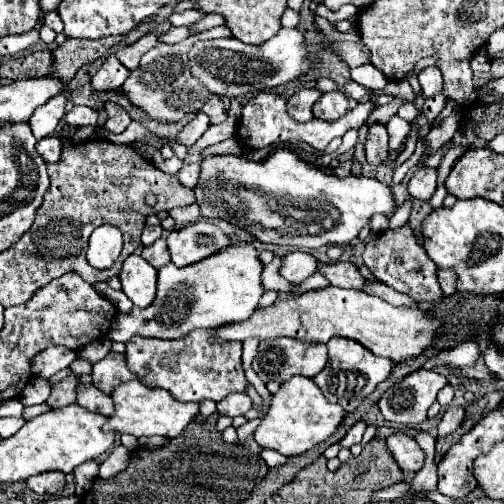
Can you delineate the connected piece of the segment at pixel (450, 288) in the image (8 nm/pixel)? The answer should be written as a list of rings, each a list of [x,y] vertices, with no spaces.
[[[452,269],[438,270],[437,276],[444,297],[453,295],[456,292],[456,273]]]

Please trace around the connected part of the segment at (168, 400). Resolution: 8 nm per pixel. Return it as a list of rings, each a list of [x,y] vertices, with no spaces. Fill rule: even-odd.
[[[138,379],[118,385],[110,397],[114,401],[114,413],[108,417],[104,431],[128,433],[132,437],[178,437],[198,411],[198,403],[180,403],[162,389],[144,389]]]

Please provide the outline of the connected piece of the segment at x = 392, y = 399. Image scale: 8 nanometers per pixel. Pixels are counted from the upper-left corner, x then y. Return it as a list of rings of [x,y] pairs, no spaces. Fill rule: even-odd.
[[[418,369],[390,387],[378,401],[386,421],[400,425],[416,425],[426,419],[428,407],[436,401],[438,391],[446,385],[446,377],[434,371]]]

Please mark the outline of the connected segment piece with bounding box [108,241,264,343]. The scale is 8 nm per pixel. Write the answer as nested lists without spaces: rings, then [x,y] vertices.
[[[234,241],[228,249],[222,249],[220,253],[188,267],[178,269],[174,263],[168,263],[162,269],[158,269],[158,293],[154,303],[146,309],[132,307],[130,313],[118,313],[116,321],[112,321],[112,329],[108,331],[108,339],[120,343],[128,343],[134,335],[156,337],[156,339],[180,339],[188,331],[198,327],[220,327],[236,321],[246,321],[256,311],[256,305],[264,293],[260,273],[262,263],[258,259],[258,251],[252,247],[252,243],[238,243],[238,241]]]

